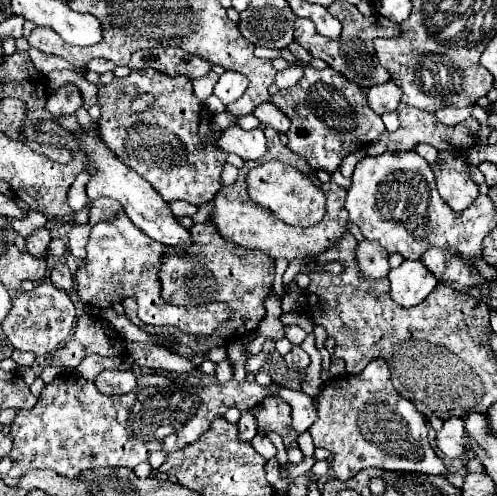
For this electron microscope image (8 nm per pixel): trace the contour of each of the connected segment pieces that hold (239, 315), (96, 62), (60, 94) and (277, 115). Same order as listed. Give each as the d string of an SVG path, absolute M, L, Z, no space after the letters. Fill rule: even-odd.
M212 221L198 223L190 229L192 233L192 247L188 247L186 253L180 253L172 247L166 249L164 255L164 267L160 269L160 283L162 283L162 297L172 305L200 305L206 301L224 301L232 307L234 317L216 331L216 335L210 335L206 339L194 341L188 335L180 335L180 331L171 329L172 326L146 325L138 319L138 305L136 299L128 297L122 303L126 317L138 325L148 334L156 335L160 344L169 351L188 359L195 354L206 354L212 347L220 347L230 343L232 339L240 339L248 333L252 333L258 323L265 316L264 299L272 291L274 281L274 259L258 249L246 249L232 241L226 241L220 233L216 233L216 225ZM198 281L198 283L196 283Z
M92 59L86 69L96 71L96 73L106 73L106 71L114 71L116 69L116 63L114 61L108 61L108 59Z
M62 85L56 89L46 103L46 109L54 115L74 115L82 107L82 95L74 85Z
M262 103L260 107L256 107L254 115L260 119L260 123L276 129L278 133L286 133L290 127L290 119L284 115L284 111L280 111L280 107L276 107L274 103Z

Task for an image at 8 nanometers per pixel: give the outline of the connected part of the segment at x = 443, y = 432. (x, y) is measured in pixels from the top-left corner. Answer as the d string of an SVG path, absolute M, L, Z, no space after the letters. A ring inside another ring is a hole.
M450 417L444 421L442 429L436 433L436 447L450 459L464 457L464 421L460 417Z

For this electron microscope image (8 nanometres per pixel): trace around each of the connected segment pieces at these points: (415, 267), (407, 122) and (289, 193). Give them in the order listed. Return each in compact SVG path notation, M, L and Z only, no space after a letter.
M404 261L390 271L388 279L392 299L406 309L420 305L430 295L430 285L436 285L436 279L420 261Z
M400 103L398 105L398 119L400 119L400 127L398 127L398 131L394 131L394 133L384 133L384 135L380 135L380 139L376 139L374 143L372 143L372 147L368 145L366 147L366 151L368 151L368 155L382 155L382 153L386 153L386 151L410 151L410 149L414 149L416 145L420 145L420 143L428 143L428 145L432 145L432 147L436 147L438 151L450 151L452 155L462 155L462 153L466 153L472 145L476 145L478 141L476 141L476 135L478 135L478 131L480 131L480 123L474 119L474 117L470 117L470 119L466 119L464 123L460 123L460 125L456 125L456 127L446 127L444 123L440 123L432 113L426 113L426 111L422 111L422 109L416 109L416 107L408 107L408 105L404 105L404 103Z
M270 159L268 163L262 163L254 169L250 169L246 177L248 177L246 183L248 183L250 199L254 203L270 209L284 223L312 227L322 221L324 211L326 211L326 195L302 171L298 171L286 163L280 163L278 159Z

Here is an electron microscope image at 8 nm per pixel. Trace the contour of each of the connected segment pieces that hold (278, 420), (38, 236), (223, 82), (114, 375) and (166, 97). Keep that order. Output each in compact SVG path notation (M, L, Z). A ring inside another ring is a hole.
M264 399L264 403L256 405L250 411L256 417L258 423L258 435L266 435L266 433L278 433L284 439L286 447L298 445L298 433L292 429L290 421L292 421L292 409L290 405L282 399Z
M38 229L38 231L34 231L34 233L26 239L26 247L28 247L30 255L36 257L36 259L46 257L48 243L50 243L50 233L48 233L48 229Z
M226 71L224 75L220 75L220 81L216 83L214 95L224 105L230 105L244 95L246 87L248 87L248 79L244 79L244 75L236 75L236 71Z
M104 369L96 379L96 387L104 395L124 395L136 387L136 375L132 371Z
M146 67L98 87L98 103L102 109L98 119L100 137L106 147L144 177L168 203L182 199L202 205L214 199L220 189L226 153L216 147L220 133L214 133L214 137L208 135L212 113L196 99L188 77L170 77ZM142 93L154 95L156 101L150 111L136 113L130 109L130 103Z

